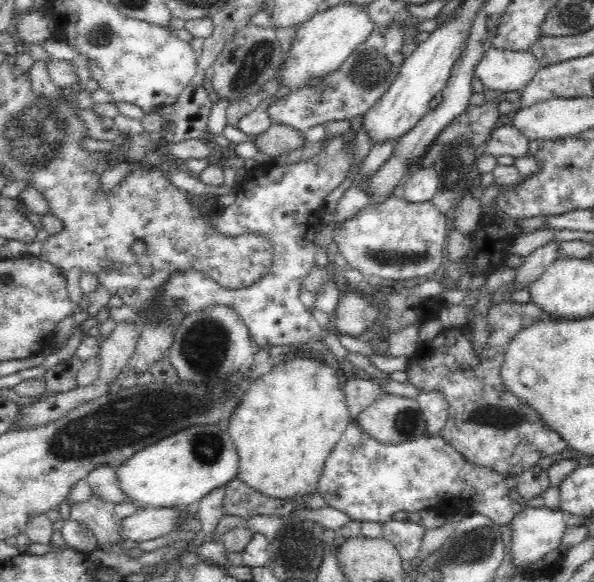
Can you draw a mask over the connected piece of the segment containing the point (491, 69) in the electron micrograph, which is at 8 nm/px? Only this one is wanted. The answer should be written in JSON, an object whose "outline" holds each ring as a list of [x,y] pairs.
{"outline":[[[491,47],[484,51],[473,74],[484,88],[508,93],[523,90],[539,69],[540,64],[530,52]]]}

